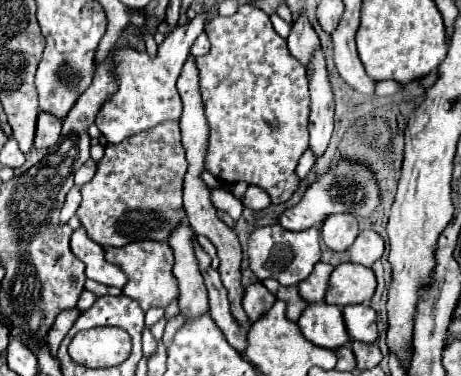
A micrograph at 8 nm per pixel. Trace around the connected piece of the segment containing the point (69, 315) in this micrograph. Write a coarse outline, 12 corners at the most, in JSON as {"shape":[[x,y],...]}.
{"shape":[[77,308],[56,317],[47,342],[56,356],[63,338],[78,318]]}

